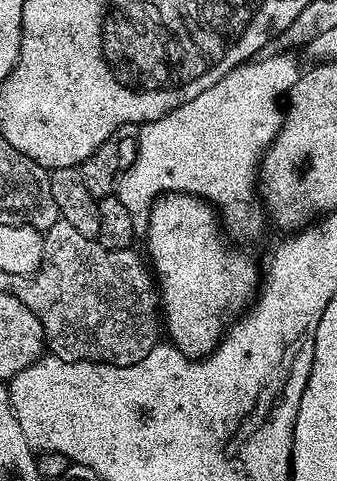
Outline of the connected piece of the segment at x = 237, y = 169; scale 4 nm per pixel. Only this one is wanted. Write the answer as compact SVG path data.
M280 52L284 53L276 53L273 57L261 56L259 59L245 61L244 64L231 69L226 75L222 75L222 79L218 79L218 83L214 83L214 87L206 87L206 91L202 91L202 95L194 95L194 99L190 99L190 103L182 103L182 107L178 107L174 111L162 115L162 119L146 121L143 125L139 126L140 146L138 147L138 155L134 159L130 171L126 171L126 175L122 175L120 184L116 186L116 192L114 194L122 203L122 207L126 207L126 211L130 211L130 215L134 219L134 231L138 235L147 234L152 203L165 193L190 193L194 197L199 197L211 203L217 210L224 209L224 217L222 213L223 228L225 230L228 228L236 237L256 237L259 235L260 228L263 227L264 221L266 222L264 207L261 198L258 196L258 170L260 161L263 159L264 152L268 150L269 143L276 137L276 132L280 130L280 125L284 121L282 102L287 98L288 92L294 87L294 83L299 79L302 72L301 62L299 60L296 62L288 54L291 52Z

